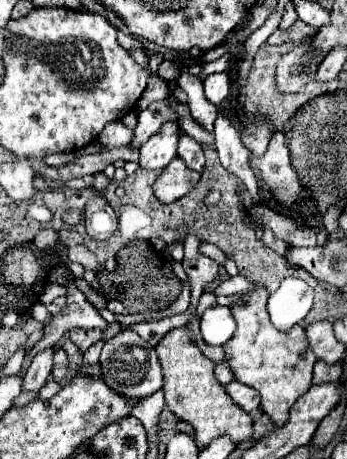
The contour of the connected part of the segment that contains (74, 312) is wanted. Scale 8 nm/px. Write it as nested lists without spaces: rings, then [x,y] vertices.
[[[73,278],[67,282],[67,290],[69,290],[67,304],[59,310],[59,314],[55,314],[49,320],[49,324],[43,328],[41,340],[27,352],[27,356],[33,358],[43,350],[53,348],[59,342],[59,338],[63,338],[71,328],[107,330],[107,322],[99,316],[99,312],[91,306],[91,302],[77,290]]]

